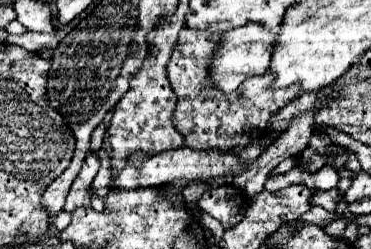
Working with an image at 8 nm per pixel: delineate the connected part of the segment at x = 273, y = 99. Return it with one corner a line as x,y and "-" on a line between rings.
182,29
174,45
172,57
166,67
166,75
172,91
178,95
178,105
174,111
174,123
184,135
184,145
190,149
232,149
246,147
254,139
262,137
270,127
270,117
286,107
290,101
302,95
300,85
290,85
288,89
274,89
274,75
252,77
244,81
230,94
218,91
210,83
208,65
212,55
224,41
222,33

